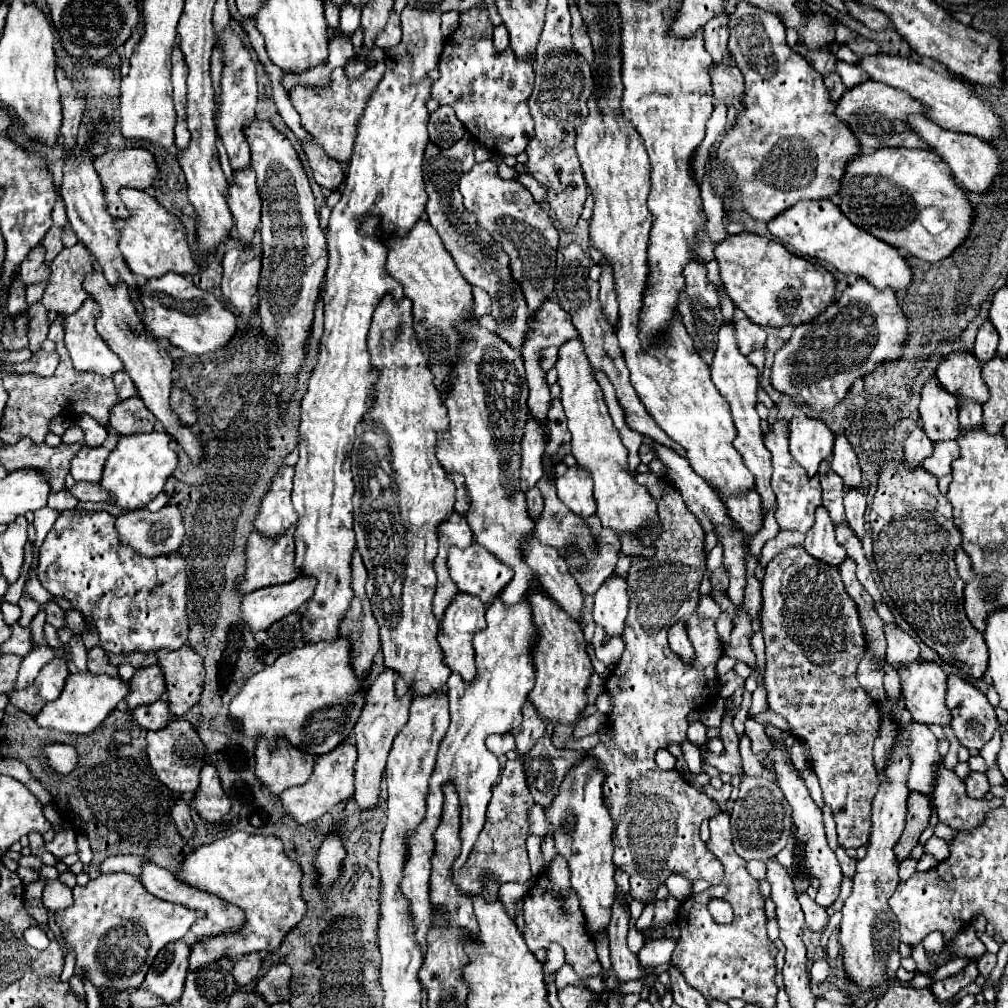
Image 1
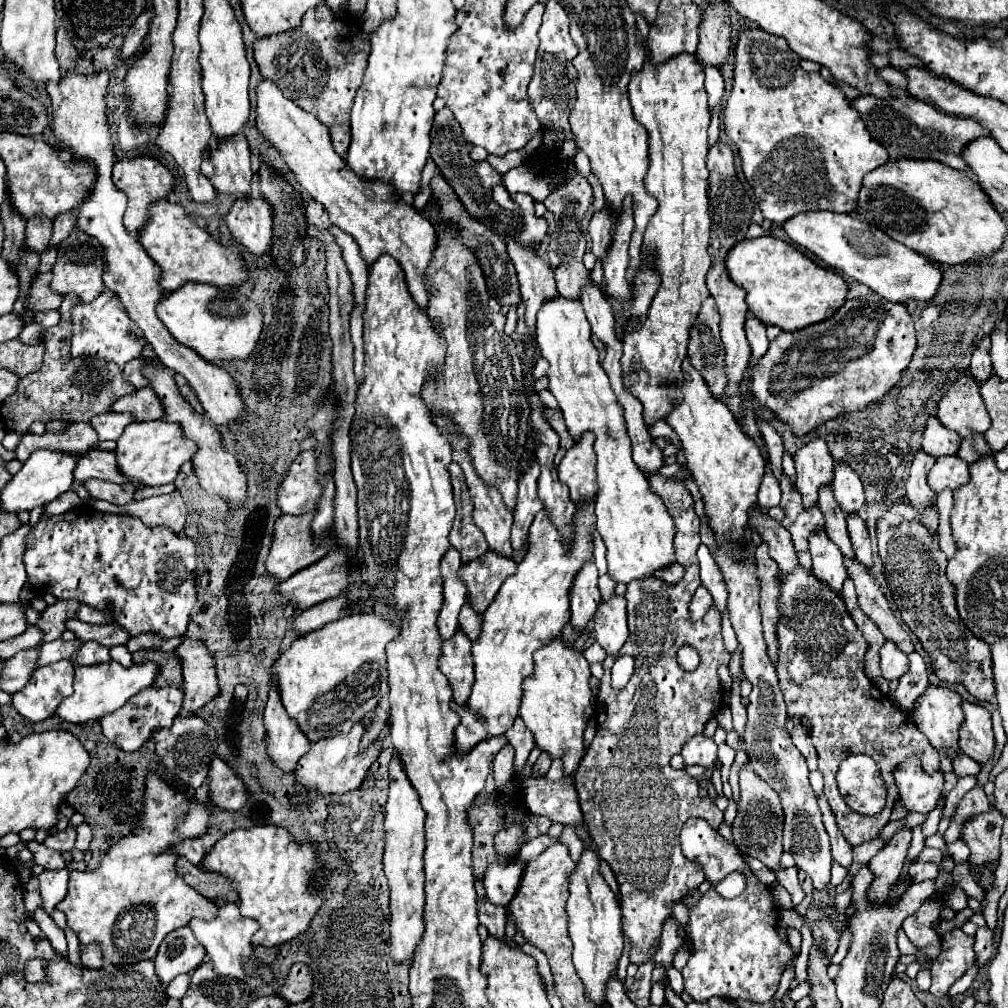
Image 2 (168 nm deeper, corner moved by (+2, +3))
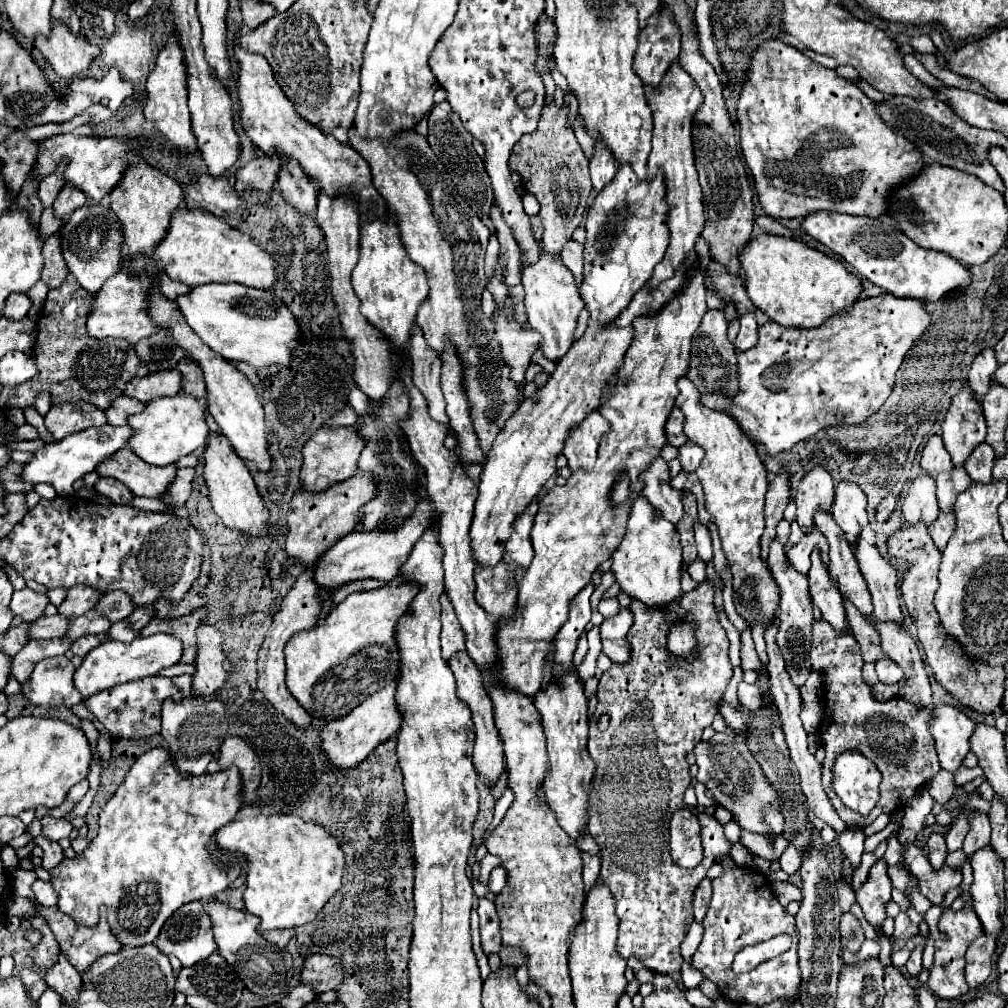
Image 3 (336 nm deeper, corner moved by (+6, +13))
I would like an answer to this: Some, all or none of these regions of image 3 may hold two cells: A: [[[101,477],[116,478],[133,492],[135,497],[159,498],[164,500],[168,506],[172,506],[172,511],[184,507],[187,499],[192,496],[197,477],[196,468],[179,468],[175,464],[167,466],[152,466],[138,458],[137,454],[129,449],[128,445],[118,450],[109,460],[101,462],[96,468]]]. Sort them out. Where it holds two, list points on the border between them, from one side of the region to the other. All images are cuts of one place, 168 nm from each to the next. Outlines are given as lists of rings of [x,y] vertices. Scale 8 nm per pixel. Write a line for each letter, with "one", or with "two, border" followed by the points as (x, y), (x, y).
A: two, border (177, 469), (175, 477), (161, 496), (162, 498)

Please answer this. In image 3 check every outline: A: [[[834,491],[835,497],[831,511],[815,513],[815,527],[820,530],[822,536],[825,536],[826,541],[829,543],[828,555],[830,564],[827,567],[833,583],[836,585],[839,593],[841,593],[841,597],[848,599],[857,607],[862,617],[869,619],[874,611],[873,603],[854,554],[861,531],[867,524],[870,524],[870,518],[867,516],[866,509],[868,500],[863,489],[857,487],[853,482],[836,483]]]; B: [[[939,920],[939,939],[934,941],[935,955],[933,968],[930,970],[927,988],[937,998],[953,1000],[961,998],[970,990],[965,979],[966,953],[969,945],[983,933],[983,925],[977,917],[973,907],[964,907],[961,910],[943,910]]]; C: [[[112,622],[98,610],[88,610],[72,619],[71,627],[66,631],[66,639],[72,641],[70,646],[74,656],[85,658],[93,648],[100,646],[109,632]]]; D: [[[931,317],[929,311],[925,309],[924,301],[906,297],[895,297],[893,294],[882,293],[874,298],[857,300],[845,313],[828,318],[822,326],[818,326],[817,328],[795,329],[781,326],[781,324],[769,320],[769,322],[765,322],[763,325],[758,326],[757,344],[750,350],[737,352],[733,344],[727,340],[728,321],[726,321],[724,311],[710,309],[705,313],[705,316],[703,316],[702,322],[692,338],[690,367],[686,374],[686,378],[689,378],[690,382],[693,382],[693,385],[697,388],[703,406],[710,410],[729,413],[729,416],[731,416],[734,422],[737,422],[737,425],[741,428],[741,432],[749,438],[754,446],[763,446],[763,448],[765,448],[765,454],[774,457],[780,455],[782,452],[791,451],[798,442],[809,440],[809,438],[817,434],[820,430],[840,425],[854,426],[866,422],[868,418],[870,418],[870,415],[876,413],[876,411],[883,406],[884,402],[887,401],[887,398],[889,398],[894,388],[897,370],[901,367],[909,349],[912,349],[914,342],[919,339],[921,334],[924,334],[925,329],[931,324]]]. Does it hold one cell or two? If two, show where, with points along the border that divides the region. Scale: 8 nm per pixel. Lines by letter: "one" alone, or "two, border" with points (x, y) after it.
A: two, border (830, 512), (835, 524), (853, 549)
B: one
C: two, border (104, 636), (102, 634), (88, 634), (72, 641)
D: two, border (737, 352), (738, 390), (730, 401), (727, 411)

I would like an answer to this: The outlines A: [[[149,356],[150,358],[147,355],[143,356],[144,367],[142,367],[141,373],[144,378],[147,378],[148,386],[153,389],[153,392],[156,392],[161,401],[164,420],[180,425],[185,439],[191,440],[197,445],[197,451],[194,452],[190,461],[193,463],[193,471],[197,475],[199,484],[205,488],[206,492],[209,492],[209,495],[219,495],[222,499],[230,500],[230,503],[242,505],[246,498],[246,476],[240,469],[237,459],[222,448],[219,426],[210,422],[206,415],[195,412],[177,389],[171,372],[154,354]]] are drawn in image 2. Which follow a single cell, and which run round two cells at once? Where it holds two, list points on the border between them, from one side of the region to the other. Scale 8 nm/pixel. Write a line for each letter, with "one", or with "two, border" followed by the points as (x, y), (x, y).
A: one

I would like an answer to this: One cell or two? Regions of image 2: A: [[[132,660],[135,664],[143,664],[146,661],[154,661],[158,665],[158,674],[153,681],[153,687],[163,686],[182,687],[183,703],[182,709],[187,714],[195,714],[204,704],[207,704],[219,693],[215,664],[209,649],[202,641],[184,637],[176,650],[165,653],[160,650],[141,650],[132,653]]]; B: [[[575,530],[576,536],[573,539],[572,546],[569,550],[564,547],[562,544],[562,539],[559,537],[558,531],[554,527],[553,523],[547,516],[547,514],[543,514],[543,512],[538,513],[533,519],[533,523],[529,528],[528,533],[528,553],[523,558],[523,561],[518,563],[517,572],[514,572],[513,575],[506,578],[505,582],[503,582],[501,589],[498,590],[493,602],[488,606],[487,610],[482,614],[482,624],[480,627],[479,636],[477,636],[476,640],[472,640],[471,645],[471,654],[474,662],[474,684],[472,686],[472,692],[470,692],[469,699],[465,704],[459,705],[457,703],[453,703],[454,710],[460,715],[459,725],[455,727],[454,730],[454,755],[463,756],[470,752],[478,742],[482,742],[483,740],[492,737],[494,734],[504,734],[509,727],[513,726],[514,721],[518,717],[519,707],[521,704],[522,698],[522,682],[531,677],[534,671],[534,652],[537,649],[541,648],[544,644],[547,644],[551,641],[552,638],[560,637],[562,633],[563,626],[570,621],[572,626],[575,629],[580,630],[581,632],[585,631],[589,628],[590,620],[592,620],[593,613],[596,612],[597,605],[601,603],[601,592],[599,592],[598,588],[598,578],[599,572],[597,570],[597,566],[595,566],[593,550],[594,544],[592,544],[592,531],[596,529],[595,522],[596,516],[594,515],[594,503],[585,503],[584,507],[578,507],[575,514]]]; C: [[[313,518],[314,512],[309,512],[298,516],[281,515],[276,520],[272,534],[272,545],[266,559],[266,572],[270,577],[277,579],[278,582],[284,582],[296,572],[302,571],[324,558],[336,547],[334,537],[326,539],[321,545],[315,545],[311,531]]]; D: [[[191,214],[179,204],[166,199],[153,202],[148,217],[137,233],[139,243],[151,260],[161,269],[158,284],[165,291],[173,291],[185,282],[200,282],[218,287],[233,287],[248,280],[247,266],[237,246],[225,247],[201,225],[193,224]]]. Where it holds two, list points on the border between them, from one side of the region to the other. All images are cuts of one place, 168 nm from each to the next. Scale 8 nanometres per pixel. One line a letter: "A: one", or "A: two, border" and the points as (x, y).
A: two, border (175, 651), (174, 653), (178, 657), (181, 666), (182, 686)
B: two, border (592, 560), (586, 561), (572, 579), (568, 593), (570, 620)
C: one
D: one

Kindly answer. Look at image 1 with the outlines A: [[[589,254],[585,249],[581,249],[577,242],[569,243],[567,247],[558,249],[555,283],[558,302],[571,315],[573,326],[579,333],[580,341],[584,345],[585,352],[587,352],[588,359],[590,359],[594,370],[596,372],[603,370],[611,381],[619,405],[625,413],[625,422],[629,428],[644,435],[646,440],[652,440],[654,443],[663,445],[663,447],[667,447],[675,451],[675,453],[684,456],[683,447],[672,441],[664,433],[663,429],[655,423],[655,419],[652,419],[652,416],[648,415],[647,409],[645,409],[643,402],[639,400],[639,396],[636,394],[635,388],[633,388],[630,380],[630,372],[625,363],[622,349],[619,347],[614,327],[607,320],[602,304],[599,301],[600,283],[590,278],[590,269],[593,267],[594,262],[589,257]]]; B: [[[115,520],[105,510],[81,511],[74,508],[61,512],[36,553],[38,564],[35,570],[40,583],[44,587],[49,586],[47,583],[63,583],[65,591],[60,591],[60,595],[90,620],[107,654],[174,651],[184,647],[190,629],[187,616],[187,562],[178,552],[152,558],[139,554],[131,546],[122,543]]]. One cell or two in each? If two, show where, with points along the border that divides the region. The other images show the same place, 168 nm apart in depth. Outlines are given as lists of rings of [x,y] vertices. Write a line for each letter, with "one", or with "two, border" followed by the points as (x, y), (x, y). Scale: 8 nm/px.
A: one
B: one

